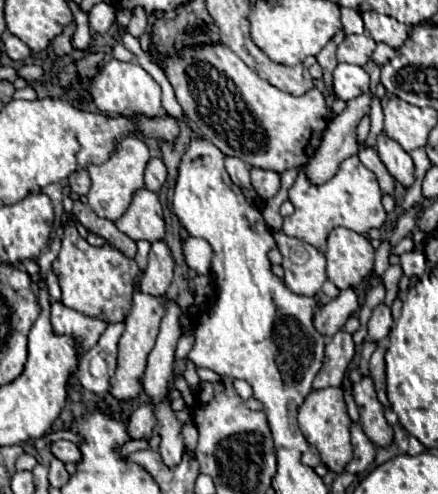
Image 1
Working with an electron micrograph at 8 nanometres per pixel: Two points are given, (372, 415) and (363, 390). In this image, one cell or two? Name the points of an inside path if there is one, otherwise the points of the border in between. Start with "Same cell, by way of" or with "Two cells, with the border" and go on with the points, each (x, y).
Same cell, by way of (369, 403)

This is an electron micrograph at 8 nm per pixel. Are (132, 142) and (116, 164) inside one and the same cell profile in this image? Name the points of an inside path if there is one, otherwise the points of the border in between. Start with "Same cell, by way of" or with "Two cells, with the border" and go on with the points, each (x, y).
Same cell, by way of (123, 153)

